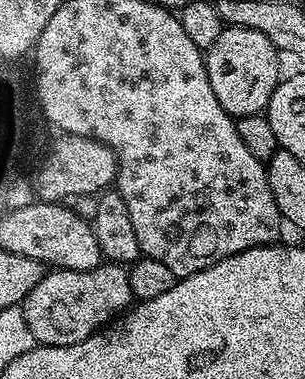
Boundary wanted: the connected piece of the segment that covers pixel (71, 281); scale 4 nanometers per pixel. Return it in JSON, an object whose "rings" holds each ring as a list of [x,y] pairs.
{"rings":[[[100,264],[89,271],[55,268],[44,273],[37,288],[21,303],[25,324],[29,324],[29,332],[33,332],[36,343],[45,346],[77,344],[120,317],[133,302],[127,273],[119,264]]]}

